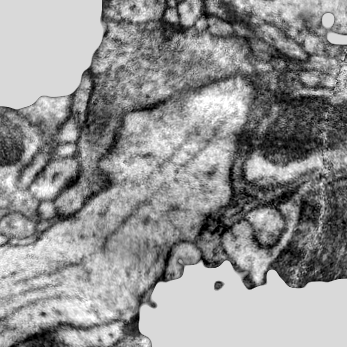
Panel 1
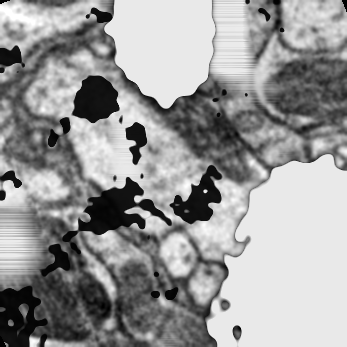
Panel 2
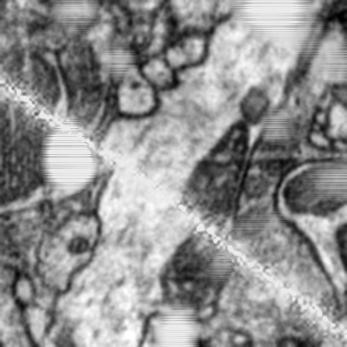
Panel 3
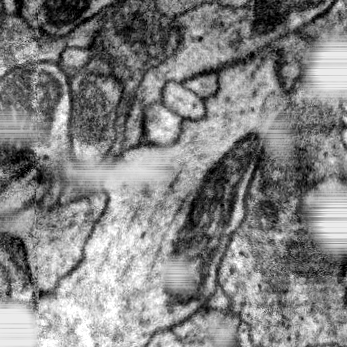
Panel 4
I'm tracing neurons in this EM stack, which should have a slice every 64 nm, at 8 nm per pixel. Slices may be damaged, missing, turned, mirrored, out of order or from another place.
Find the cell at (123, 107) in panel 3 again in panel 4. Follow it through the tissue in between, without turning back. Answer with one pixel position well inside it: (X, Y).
(164, 126)

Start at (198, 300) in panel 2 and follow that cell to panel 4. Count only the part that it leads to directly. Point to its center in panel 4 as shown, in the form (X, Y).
(189, 107)

